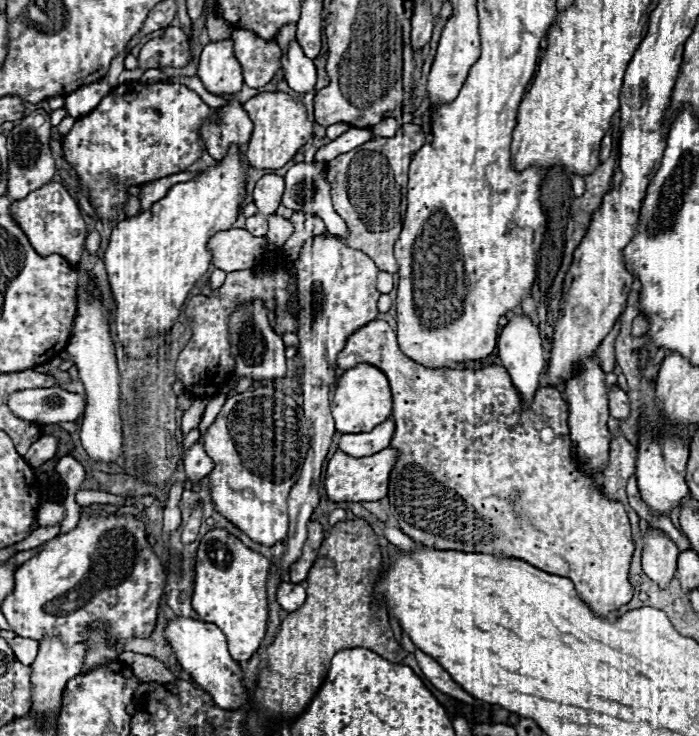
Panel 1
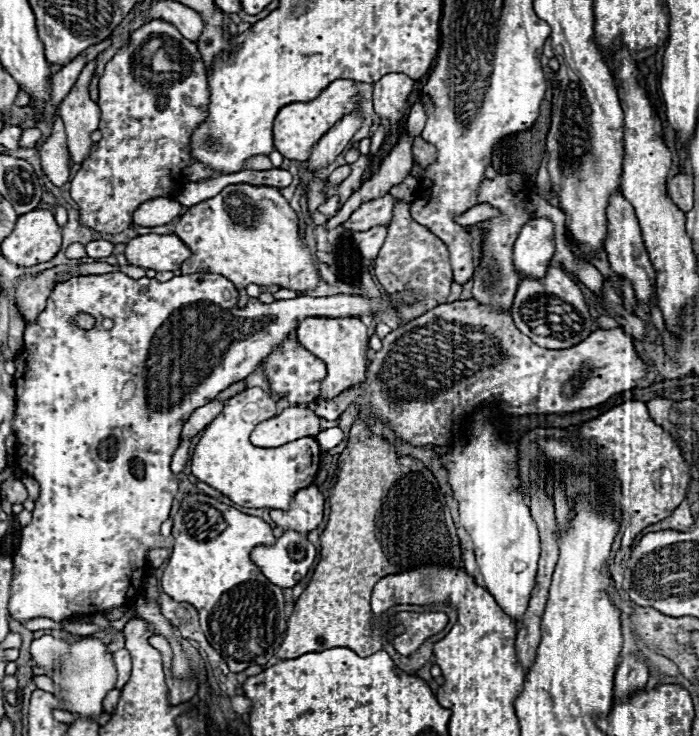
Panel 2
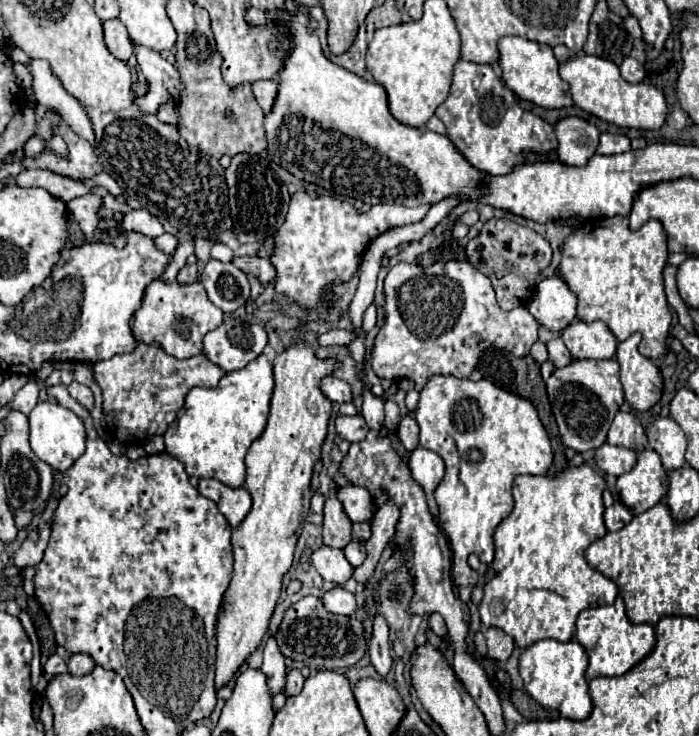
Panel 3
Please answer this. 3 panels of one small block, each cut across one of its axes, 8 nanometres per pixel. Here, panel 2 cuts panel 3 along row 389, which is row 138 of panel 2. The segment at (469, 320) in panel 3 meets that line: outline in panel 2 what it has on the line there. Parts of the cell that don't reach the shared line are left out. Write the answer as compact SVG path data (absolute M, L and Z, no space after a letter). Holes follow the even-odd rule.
M420 136L416 138L414 146L412 146L412 154L414 154L414 162L422 168L428 168L432 162L436 162L436 148L428 142L424 142Z

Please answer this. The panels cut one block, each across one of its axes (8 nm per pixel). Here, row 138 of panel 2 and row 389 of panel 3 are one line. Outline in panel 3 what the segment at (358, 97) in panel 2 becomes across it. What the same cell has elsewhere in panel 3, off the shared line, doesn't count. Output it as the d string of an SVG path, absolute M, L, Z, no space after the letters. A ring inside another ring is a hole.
M296 344L274 360L274 394L264 434L252 442L246 454L246 490L252 496L252 510L232 532L234 574L216 622L216 680L220 690L230 682L246 658L260 646L274 606L280 598L282 578L292 566L294 546L310 508L310 478L328 434L332 402L320 392L320 380L332 374L334 360L320 360L314 348Z

